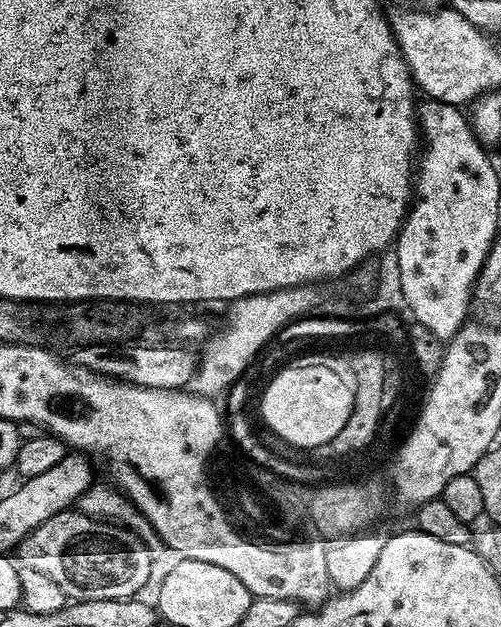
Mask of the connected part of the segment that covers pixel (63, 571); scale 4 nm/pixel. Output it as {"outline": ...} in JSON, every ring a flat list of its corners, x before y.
{"outline":[[77,511,57,513,40,523,17,547,16,555,25,568,48,575,70,601,130,599,150,581,152,554,143,538,121,525,96,521]]}

